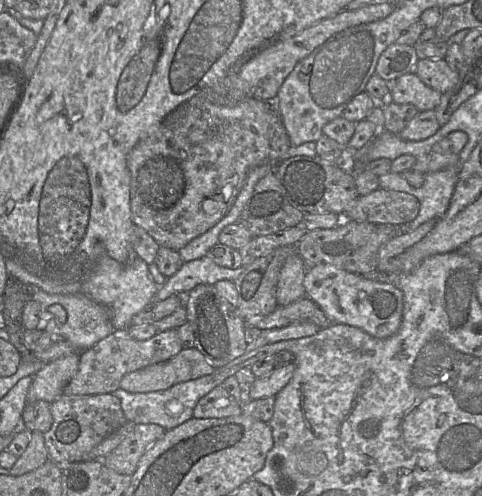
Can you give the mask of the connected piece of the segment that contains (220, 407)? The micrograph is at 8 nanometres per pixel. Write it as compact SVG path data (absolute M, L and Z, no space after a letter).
M218 385L198 401L193 411L193 417L208 419L237 416L242 412L242 405L222 385Z

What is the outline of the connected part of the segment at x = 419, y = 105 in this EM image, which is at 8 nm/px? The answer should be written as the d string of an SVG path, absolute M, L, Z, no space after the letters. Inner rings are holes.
M415 72L404 74L390 83L390 99L397 104L412 104L419 111L434 110L442 94L427 86Z

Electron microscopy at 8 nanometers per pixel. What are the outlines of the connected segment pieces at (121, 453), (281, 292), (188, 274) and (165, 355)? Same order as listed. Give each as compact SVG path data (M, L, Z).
M157 424L135 425L128 436L101 460L116 473L132 476L140 458L165 432L166 430Z
M293 252L280 270L276 291L278 306L286 306L306 297L303 286L305 274L306 265L302 257Z
M207 257L184 262L180 269L160 286L153 302L165 300L172 295L188 295L201 284L214 285L221 280L234 281L246 266L245 259L242 259L242 265L236 269L218 266Z
M127 329L119 330L99 341L92 348L80 352L80 363L76 375L64 388L64 395L96 395L112 393L120 388L121 379L128 373L148 367L150 365L164 362L183 349L179 333L177 329L169 329L163 332L158 332L153 337L139 341L133 339Z

